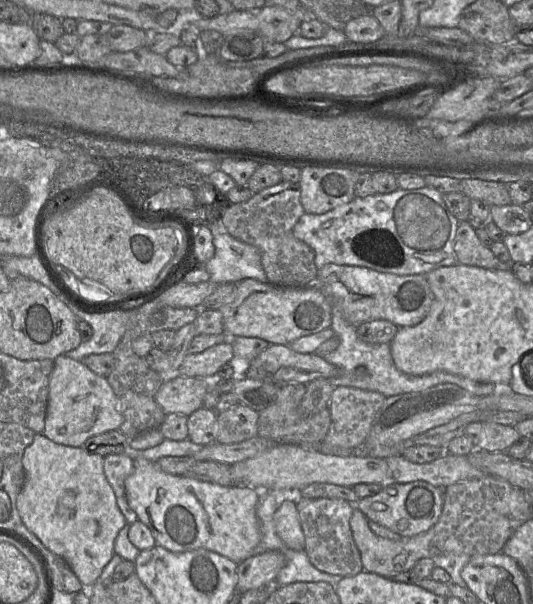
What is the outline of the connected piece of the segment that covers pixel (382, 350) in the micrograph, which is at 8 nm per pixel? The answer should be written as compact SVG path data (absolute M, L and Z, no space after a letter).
M332 305L331 328L339 337L340 344L337 349L324 359L339 369L339 375L328 378L329 383L338 386L359 388L367 391L376 391L384 396L392 397L398 394L419 392L438 384L450 383L457 385L471 394L487 396L495 391L495 384L477 382L466 377L451 374L444 371L436 371L430 374L414 376L401 372L394 364L391 355L391 344L368 344L362 341L357 334L357 327L350 324L343 316L339 306Z

